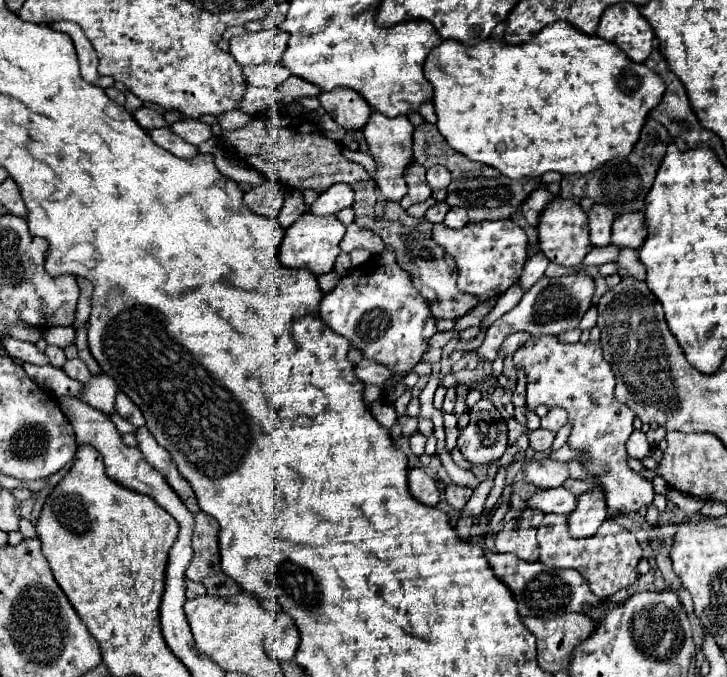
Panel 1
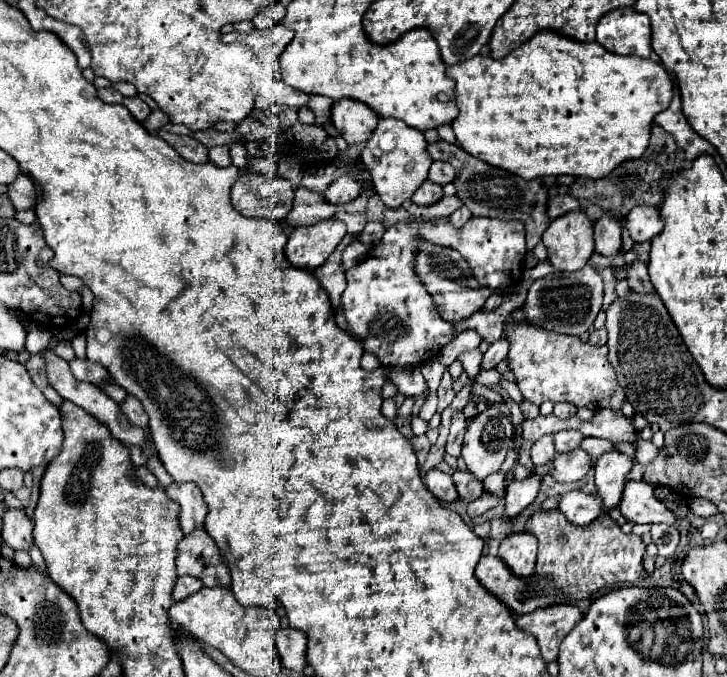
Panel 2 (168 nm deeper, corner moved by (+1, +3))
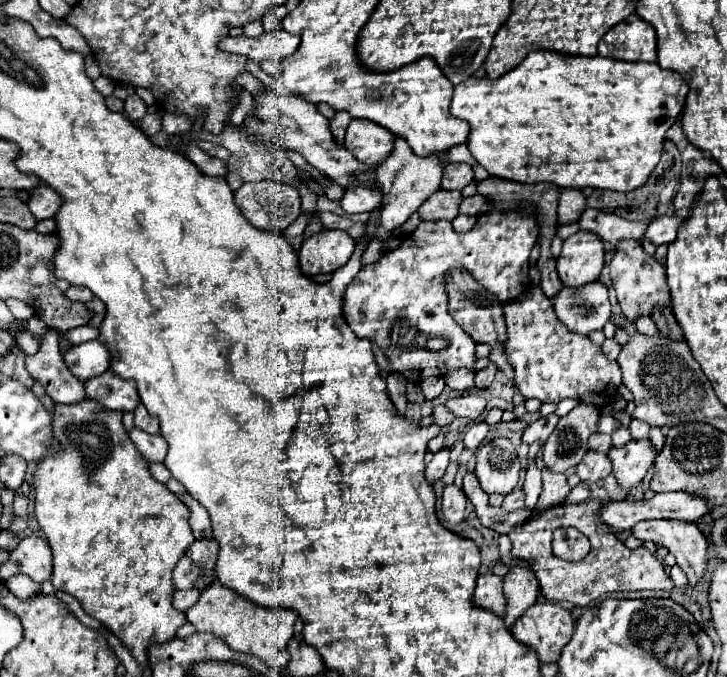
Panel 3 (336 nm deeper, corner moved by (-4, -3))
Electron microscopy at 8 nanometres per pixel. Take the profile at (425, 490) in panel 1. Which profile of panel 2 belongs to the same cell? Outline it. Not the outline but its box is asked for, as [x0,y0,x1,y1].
[423,469,457,503]

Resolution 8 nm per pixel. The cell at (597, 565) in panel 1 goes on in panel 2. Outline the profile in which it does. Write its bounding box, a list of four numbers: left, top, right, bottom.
[525,509,647,599]

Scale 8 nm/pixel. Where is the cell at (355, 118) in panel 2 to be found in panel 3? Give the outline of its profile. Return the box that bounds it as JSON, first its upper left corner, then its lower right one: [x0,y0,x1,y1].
[344,119,394,165]

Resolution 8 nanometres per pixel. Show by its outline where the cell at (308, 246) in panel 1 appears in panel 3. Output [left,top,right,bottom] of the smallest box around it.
[300,231,356,275]

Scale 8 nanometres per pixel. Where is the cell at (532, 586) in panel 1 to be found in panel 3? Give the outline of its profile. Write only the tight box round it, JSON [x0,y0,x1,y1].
[472,573,506,615]

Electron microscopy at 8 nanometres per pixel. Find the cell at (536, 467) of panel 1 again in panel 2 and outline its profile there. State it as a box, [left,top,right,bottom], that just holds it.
[549,449,591,483]

